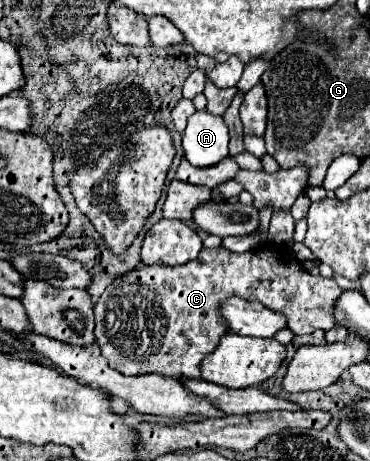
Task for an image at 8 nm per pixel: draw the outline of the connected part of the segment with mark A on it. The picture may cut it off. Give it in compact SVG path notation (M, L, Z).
M205 110L195 112L183 132L185 158L195 168L207 168L219 164L227 156L229 132L223 118Z

